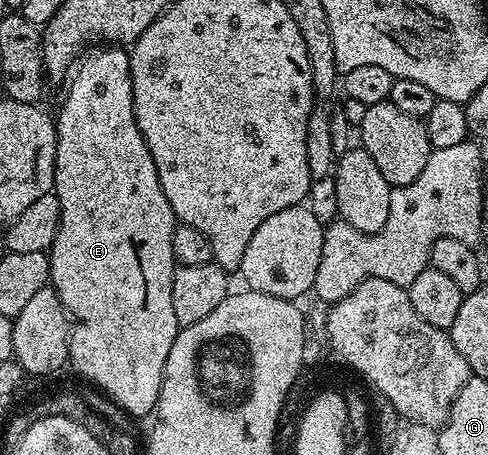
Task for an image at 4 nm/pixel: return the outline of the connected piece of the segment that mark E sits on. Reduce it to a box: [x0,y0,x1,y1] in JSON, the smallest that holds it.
[47,45,181,416]

